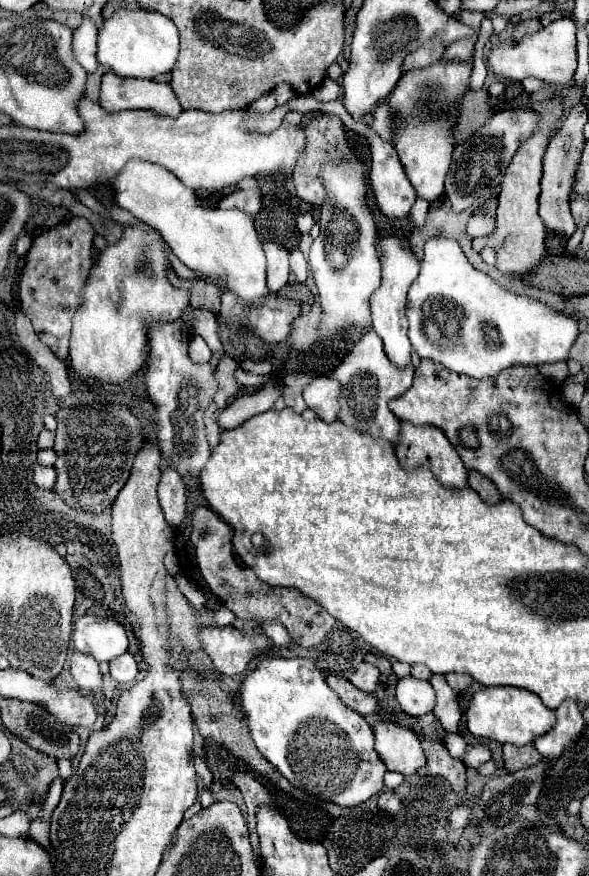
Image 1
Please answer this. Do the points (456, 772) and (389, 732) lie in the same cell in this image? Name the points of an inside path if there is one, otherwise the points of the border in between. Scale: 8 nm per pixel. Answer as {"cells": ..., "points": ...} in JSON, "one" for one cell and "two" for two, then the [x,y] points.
{"cells":"two","points":[[417,775],[418,770],[427,763],[427,759],[424,755],[423,747],[421,744],[422,739]]}

